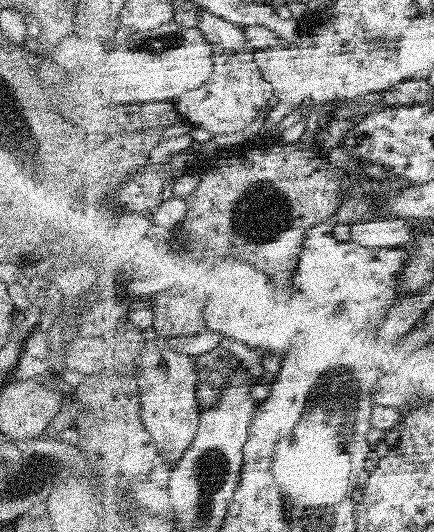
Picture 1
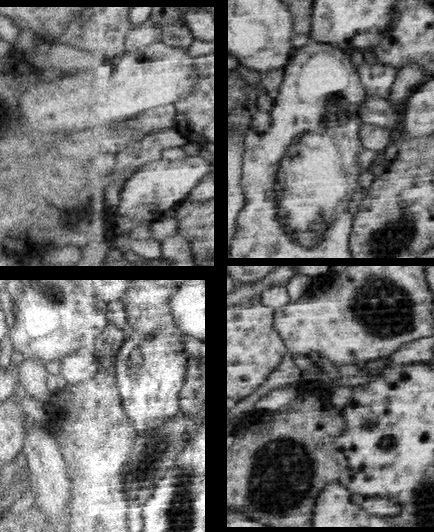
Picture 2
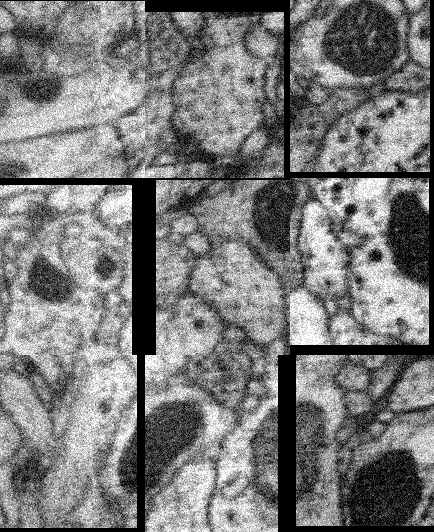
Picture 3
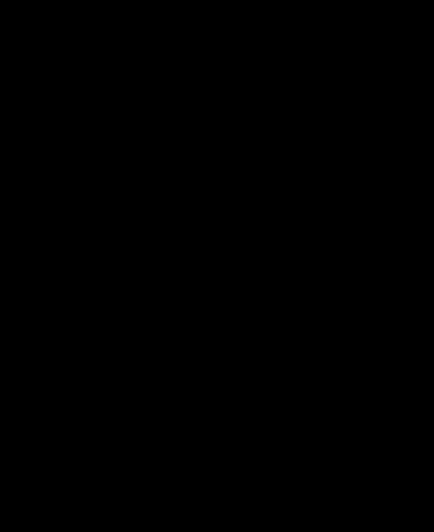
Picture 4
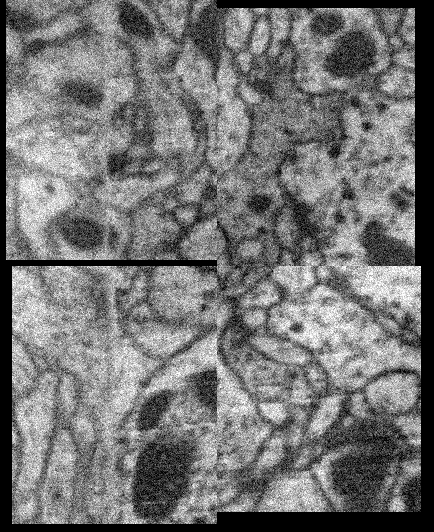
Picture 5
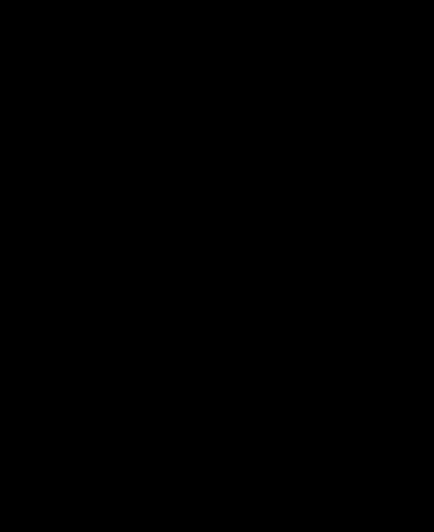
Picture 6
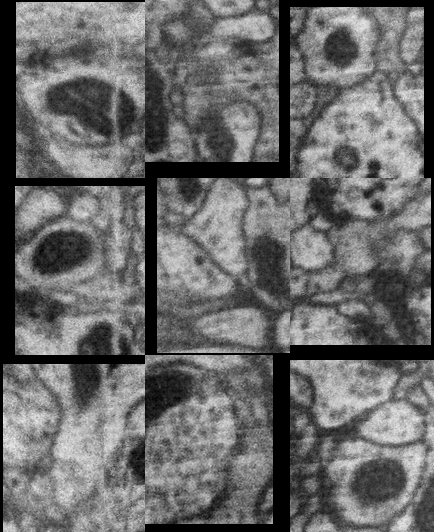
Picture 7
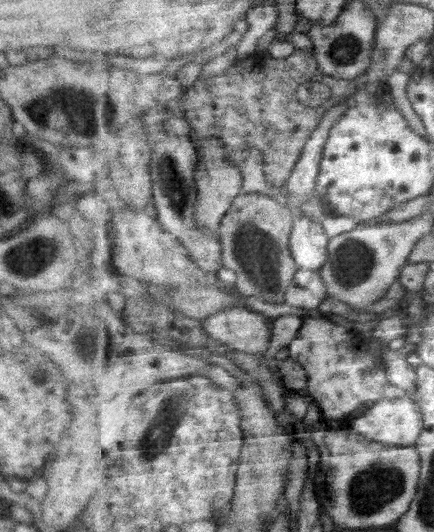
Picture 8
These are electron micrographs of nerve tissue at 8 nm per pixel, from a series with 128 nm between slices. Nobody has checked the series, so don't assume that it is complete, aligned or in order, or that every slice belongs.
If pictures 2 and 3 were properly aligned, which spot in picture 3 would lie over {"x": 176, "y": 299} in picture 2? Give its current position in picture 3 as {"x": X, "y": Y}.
{"x": 200, "y": 289}

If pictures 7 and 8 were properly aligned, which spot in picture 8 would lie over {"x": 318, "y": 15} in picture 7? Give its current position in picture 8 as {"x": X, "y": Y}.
{"x": 329, "y": 9}

